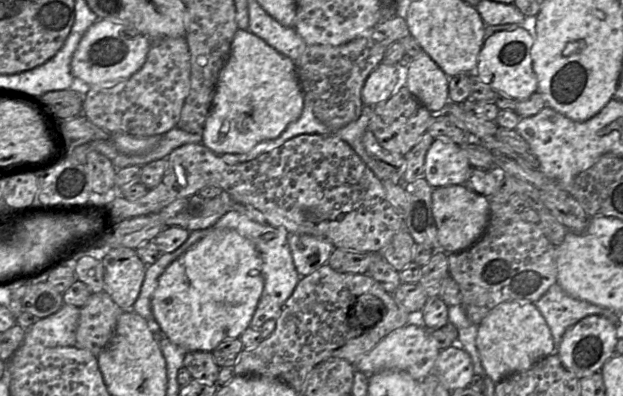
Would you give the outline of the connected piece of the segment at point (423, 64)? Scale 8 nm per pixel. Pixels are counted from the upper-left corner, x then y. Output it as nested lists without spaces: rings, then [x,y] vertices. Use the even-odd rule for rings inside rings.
[[[421,51],[408,67],[406,87],[431,113],[438,112],[449,101],[449,77]]]

